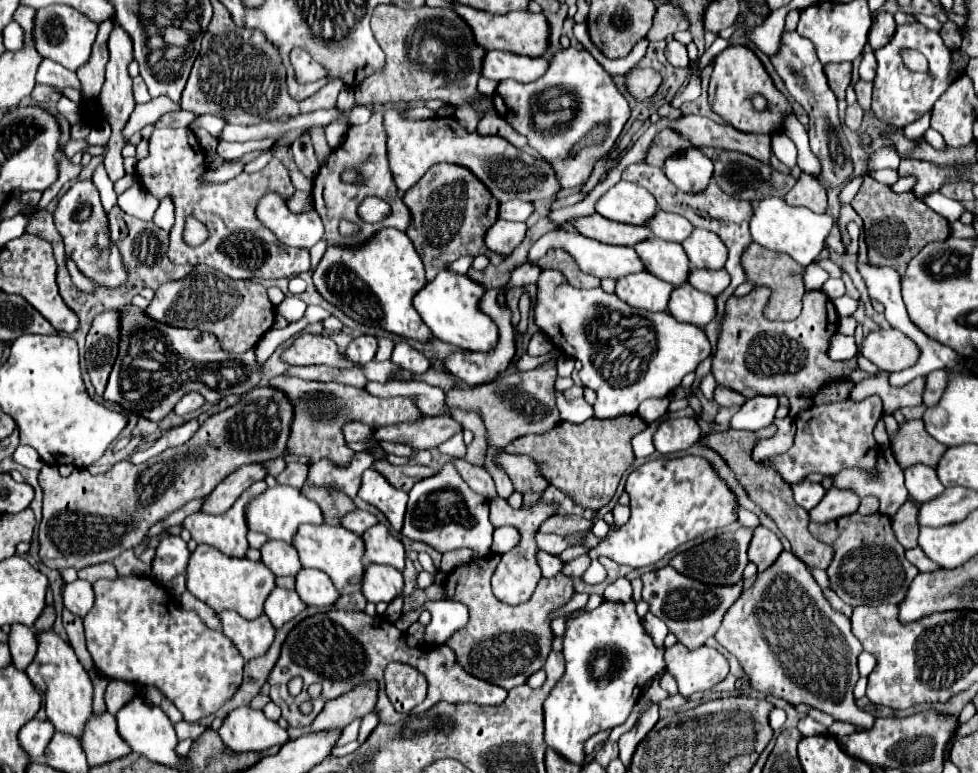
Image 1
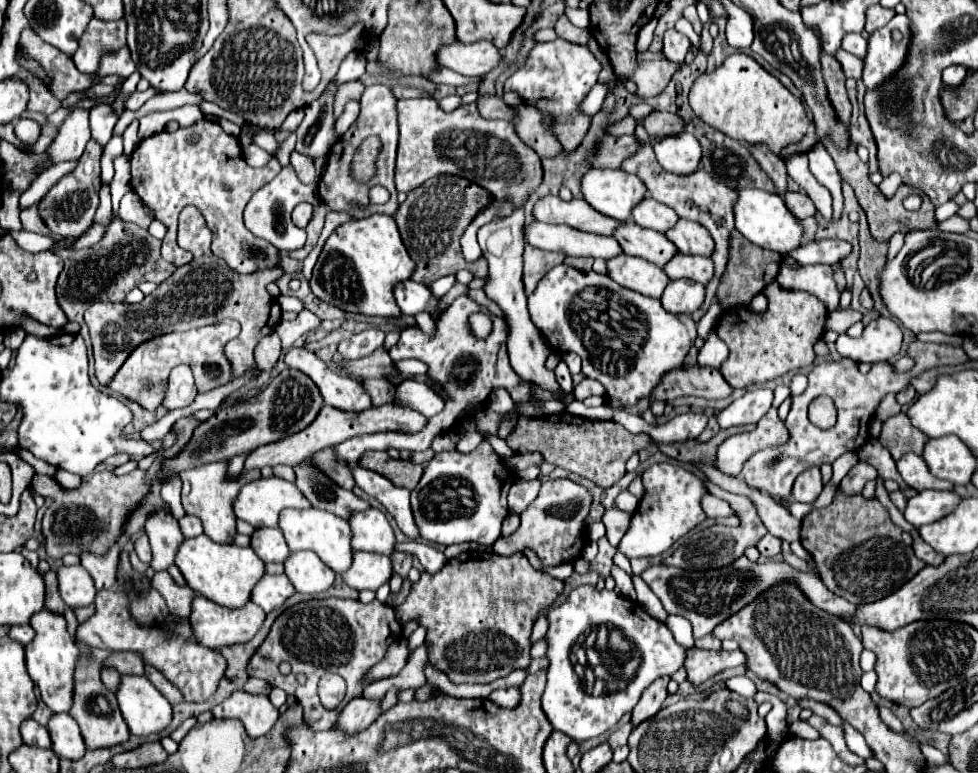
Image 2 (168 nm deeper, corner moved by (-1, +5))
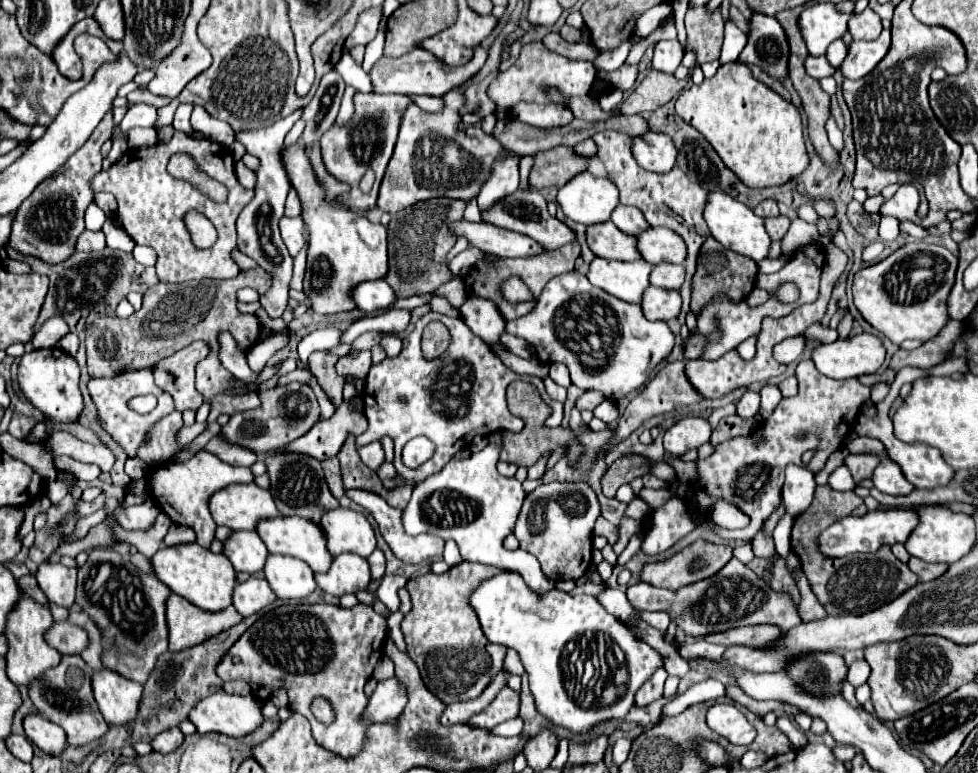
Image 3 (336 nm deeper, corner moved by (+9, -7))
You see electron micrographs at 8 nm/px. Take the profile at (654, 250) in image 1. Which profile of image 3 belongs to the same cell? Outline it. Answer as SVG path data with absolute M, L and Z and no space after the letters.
M612 221L586 227L586 243L596 257L616 261L640 259L640 253L636 249L636 237L622 233L618 227L612 225Z

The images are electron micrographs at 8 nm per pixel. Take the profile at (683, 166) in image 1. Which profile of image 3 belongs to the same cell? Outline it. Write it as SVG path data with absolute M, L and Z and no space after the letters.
M658 131L632 137L632 155L640 167L654 173L666 173L676 165L676 147L672 139Z

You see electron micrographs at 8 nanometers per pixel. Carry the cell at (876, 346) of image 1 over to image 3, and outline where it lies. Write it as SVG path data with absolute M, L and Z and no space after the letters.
M870 333L836 339L812 349L812 361L816 369L832 379L876 373L884 363L884 355L886 349L882 341Z

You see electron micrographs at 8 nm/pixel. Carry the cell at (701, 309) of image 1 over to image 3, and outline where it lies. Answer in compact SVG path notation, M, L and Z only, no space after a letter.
M648 287L644 291L644 299L640 303L642 313L650 321L670 321L680 313L680 293L678 291L664 291L660 287Z

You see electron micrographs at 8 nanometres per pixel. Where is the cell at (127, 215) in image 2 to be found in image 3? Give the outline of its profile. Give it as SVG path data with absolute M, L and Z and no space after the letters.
M96 193L96 195L94 195L94 203L96 203L108 217L112 217L114 211L116 211L116 199L114 199L112 195L108 195L108 193Z

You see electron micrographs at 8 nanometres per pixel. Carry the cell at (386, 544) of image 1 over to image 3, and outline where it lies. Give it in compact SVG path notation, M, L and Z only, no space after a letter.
M332 509L322 515L320 527L328 539L330 555L356 553L368 557L376 549L374 529L368 519L352 509Z

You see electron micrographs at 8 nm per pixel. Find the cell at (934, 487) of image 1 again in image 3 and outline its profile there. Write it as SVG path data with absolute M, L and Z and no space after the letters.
M882 459L878 463L876 471L872 473L872 483L878 491L888 495L908 495L912 491L912 485L908 483L908 479L904 479L900 467L890 459Z

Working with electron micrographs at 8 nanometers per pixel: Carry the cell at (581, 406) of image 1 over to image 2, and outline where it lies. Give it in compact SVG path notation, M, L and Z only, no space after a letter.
M522 206L514 210L512 215L506 215L502 219L492 219L486 223L486 227L478 229L478 243L482 247L482 253L488 261L488 283L484 287L486 295L498 303L498 307L506 315L506 323L510 327L508 333L508 353L510 353L510 365L516 371L520 379L532 381L538 387L550 391L556 395L556 399L562 399L564 409L574 401L572 391L562 391L562 387L556 381L554 371L546 369L544 361L552 353L552 347L546 345L546 339L542 339L542 333L536 329L536 325L530 321L528 309L526 309L526 293L522 287L522 251L526 241L524 239L525 208Z

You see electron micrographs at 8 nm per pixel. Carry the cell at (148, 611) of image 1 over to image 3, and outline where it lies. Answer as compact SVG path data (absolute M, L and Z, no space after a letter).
M70 621L52 623L52 627L44 633L44 637L48 639L48 645L52 645L56 651L68 653L68 655L80 653L88 645L88 635L84 627L72 625Z

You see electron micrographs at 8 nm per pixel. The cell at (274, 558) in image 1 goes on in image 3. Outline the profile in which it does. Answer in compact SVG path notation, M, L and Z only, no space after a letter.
M232 531L232 535L224 541L222 553L230 559L236 571L248 573L262 571L268 557L268 549L256 531Z

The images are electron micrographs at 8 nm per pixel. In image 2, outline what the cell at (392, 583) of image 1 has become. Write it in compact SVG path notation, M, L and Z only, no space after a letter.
M356 551L352 567L342 575L348 587L356 591L376 591L380 585L388 583L392 577L392 561L380 553Z

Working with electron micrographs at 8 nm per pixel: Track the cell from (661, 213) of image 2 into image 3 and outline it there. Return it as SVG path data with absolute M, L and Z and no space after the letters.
M618 205L612 215L610 215L610 221L620 229L624 231L626 235L640 235L640 231L648 229L650 225L646 223L642 211L638 207L628 207L628 205Z

